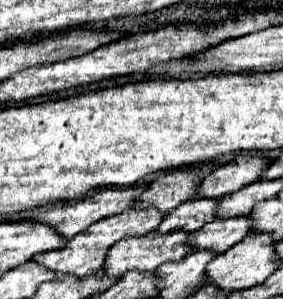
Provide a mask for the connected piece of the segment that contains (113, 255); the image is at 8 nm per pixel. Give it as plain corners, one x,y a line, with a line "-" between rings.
176,230
170,234
132,236
116,242
106,256
104,270
112,276
122,276
128,270
156,270
160,264
184,258
192,252
188,232

